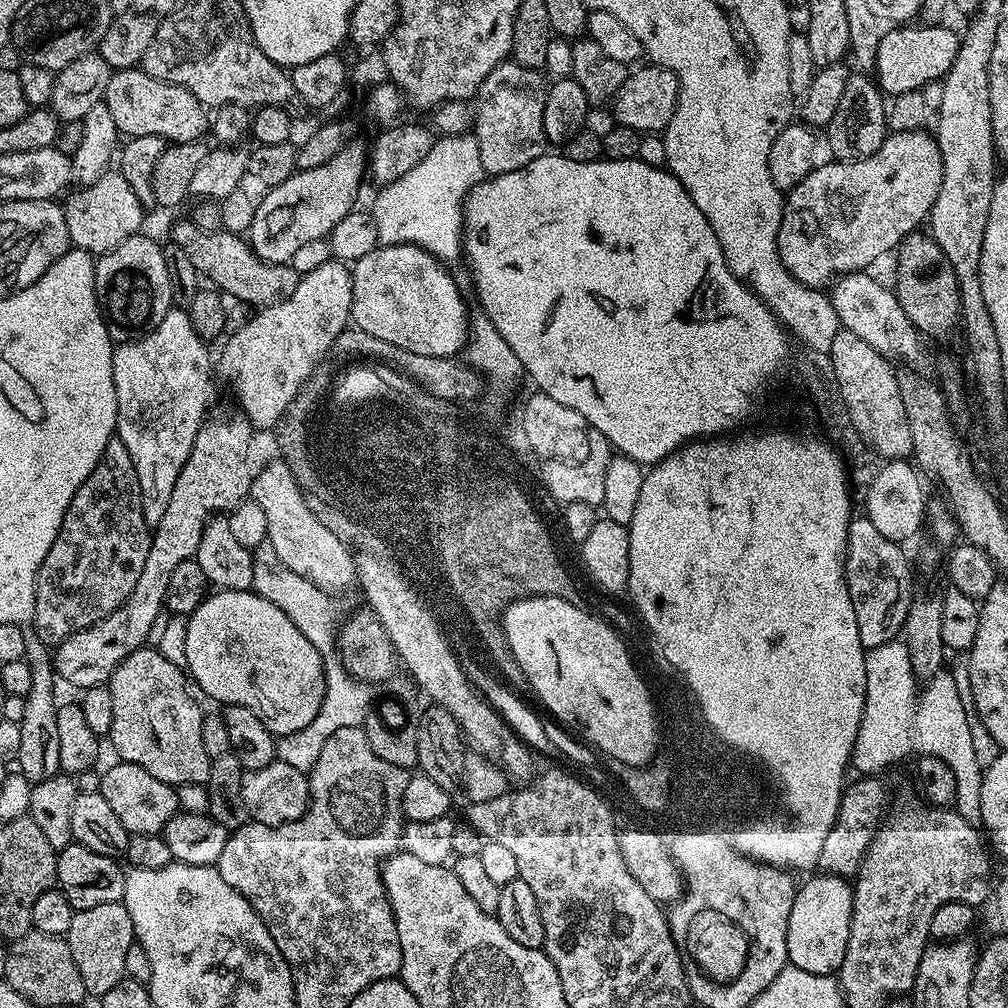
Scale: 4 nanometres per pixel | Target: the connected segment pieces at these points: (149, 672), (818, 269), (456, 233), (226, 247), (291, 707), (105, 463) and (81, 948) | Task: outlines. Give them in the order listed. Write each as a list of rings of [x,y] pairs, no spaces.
[[[145,646],[114,669],[106,687],[114,698],[114,722],[110,722],[107,739],[112,740],[112,748],[123,763],[142,766],[158,782],[173,786],[207,785],[212,760],[202,747],[204,712],[188,693],[185,669],[166,662],[159,647]]]
[[[928,130],[891,133],[870,158],[831,163],[817,163],[806,178],[787,193],[776,239],[776,253],[782,258],[782,266],[786,266],[795,280],[817,290],[831,285],[841,274],[871,269],[871,264],[887,252],[895,253],[901,242],[931,216],[938,190],[942,190],[942,154],[935,135]]]
[[[475,135],[454,136],[447,144],[448,152],[433,150],[421,164],[414,166],[414,170],[402,174],[402,178],[383,185],[377,191],[380,193],[376,196],[376,205],[371,205],[370,211],[378,226],[381,245],[416,244],[441,262],[461,259],[464,242],[464,200],[468,197],[469,190],[485,179],[486,173]]]
[[[192,218],[180,220],[172,228],[171,243],[182,246],[190,262],[194,262],[197,272],[205,281],[211,282],[221,293],[227,294],[233,301],[241,300],[252,305],[253,309],[267,308],[270,304],[277,304],[279,300],[290,298],[298,286],[302,275],[294,270],[291,263],[272,264],[257,256],[251,243],[243,235],[221,230],[207,232],[195,224]]]
[[[216,590],[204,597],[204,601],[186,620],[186,662],[187,675],[195,687],[197,684],[210,699],[217,700],[220,706],[233,704],[254,710],[254,714],[258,714],[258,718],[262,718],[265,726],[277,737],[294,734],[294,730],[310,726],[322,706],[326,678],[324,660],[320,657],[319,650],[286,614],[282,614],[282,610],[278,610],[278,606],[274,606],[274,602],[251,590]]]
[[[113,434],[86,482],[78,486],[78,494],[74,494],[66,510],[66,518],[62,518],[58,538],[54,538],[54,546],[50,546],[38,570],[38,578],[32,589],[31,622],[31,627],[36,628],[37,638],[44,644],[55,646],[70,634],[102,622],[106,614],[114,614],[114,610],[118,610],[118,606],[130,598],[138,583],[142,566],[146,566],[146,554],[150,554],[151,541],[150,525],[142,514],[138,474],[134,470],[130,450],[126,450],[120,437]]]
[[[105,902],[102,906],[90,906],[90,910],[76,911],[66,939],[74,966],[78,966],[78,974],[82,974],[82,986],[89,997],[102,997],[106,990],[126,979],[126,954],[136,935],[134,922],[130,922],[130,914],[123,902]]]

